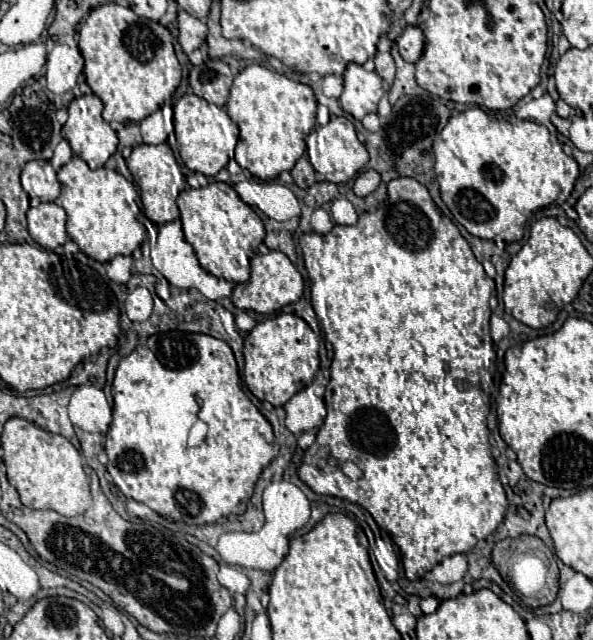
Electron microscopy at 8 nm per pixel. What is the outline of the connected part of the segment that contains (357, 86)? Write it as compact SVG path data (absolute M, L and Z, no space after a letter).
M363 64L347 66L345 88L339 98L343 112L351 114L357 120L363 120L367 114L377 112L377 104L383 94L383 80L375 72L367 72Z

